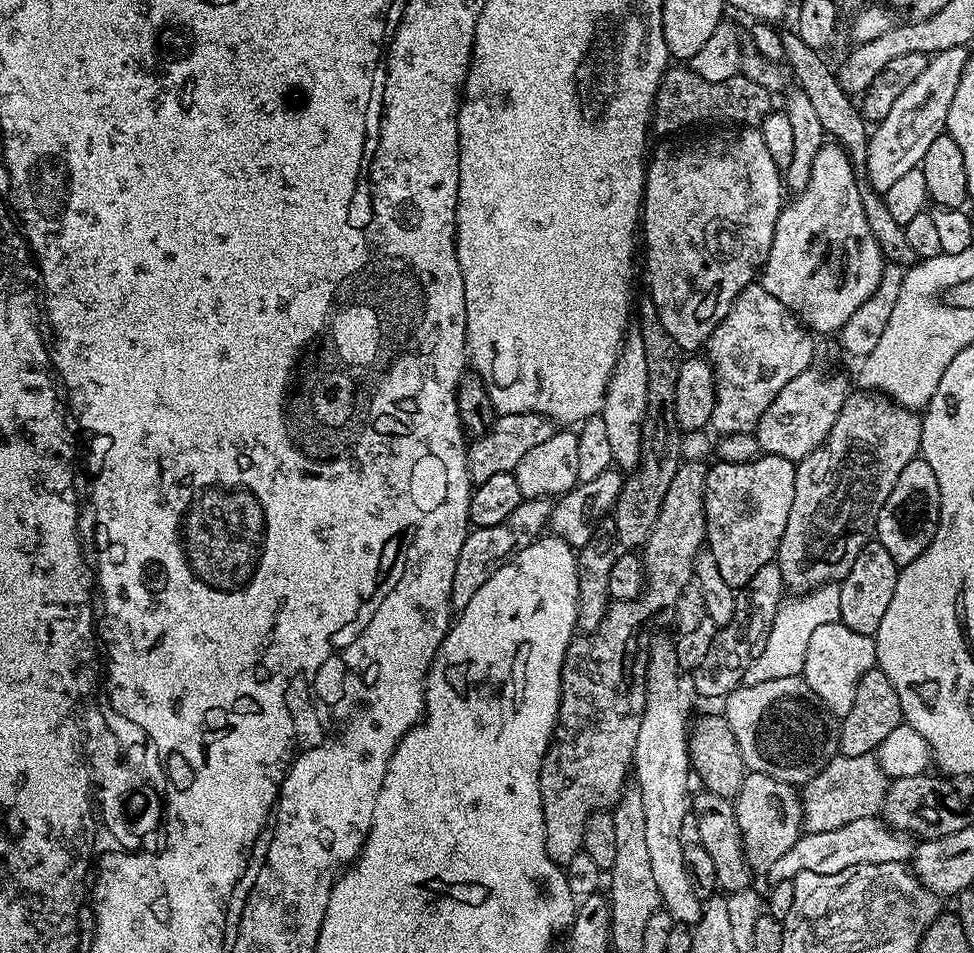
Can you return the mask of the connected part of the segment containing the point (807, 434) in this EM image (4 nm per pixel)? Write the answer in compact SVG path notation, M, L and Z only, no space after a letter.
M816 366L807 368L805 372L798 374L798 378L790 378L790 382L786 382L786 386L782 386L782 390L776 392L774 402L770 402L770 406L766 406L766 414L762 414L762 418L758 420L754 433L761 453L770 456L785 456L788 460L799 462L808 457L811 452L817 451L830 434L830 430L850 394L850 387L848 388L846 377L827 376L826 373L819 372L818 368Z

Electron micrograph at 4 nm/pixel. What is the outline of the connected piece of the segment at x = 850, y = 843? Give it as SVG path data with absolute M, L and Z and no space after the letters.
M871 816L870 818L858 818L858 822L850 822L838 830L822 830L821 832L805 831L770 866L766 876L769 881L793 880L798 874L803 872L813 872L814 874L838 874L838 870L846 870L850 866L859 864L881 864L882 862L894 862L904 864L911 861L914 851L914 840L907 832L898 832L888 827L883 819Z

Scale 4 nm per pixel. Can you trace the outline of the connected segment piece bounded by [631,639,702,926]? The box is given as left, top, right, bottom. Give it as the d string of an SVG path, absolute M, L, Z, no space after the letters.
M671 639L651 641L648 649L648 669L646 670L646 710L642 714L642 726L638 726L638 742L634 742L634 758L632 759L631 771L634 773L634 786L642 794L642 807L646 810L646 846L650 853L650 866L654 870L654 883L658 885L658 894L660 895L660 902L663 911L672 915L673 921L678 924L686 924L694 926L700 920L702 911L702 902L696 896L696 885L692 883L688 877L688 871L684 865L684 844L680 841L682 834L682 821L686 819L686 814L690 810L690 793L688 791L688 778L690 775L690 765L688 763L688 712L684 709L684 692L680 689L680 676L682 676L682 669L678 664L678 658L675 657L676 645Z

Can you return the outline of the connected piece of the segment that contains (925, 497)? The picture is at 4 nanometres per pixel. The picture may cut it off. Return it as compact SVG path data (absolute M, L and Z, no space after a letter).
M917 458L906 466L906 470L902 470L902 474L898 474L898 482L894 482L894 490L890 490L890 498L886 498L886 502L876 519L875 539L879 540L882 546L886 546L890 558L894 558L894 562L898 566L903 566L914 562L914 558L918 558L918 554L922 554L926 550L926 546L930 546L930 542L935 540L939 521L940 491L938 490L938 478L934 478L934 470L930 470L926 461Z

